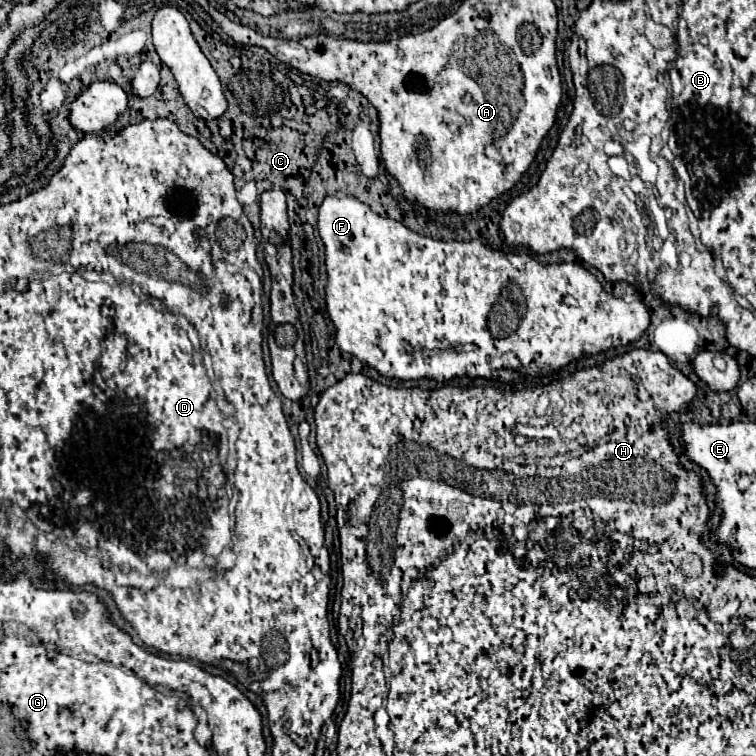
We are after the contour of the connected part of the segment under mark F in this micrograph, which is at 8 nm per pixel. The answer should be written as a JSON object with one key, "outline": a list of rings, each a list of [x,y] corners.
{"outline":[[[342,195],[342,197],[326,197],[320,205],[320,215],[318,215],[318,231],[326,247],[326,271],[328,271],[328,285],[326,285],[326,307],[328,315],[336,327],[336,343],[342,351],[358,357],[362,363],[374,367],[386,377],[396,377],[396,379],[422,379],[422,377],[434,377],[434,379],[446,379],[450,381],[452,377],[486,377],[490,379],[496,369],[516,369],[516,367],[526,367],[530,373],[530,379],[538,375],[552,373],[564,365],[568,365],[572,359],[582,357],[582,355],[596,355],[602,349],[610,347],[622,347],[638,337],[648,329],[650,325],[650,315],[647,307],[640,299],[626,301],[620,297],[614,297],[604,291],[600,281],[582,265],[578,263],[558,263],[558,265],[542,265],[528,253],[506,253],[506,251],[496,251],[492,245],[488,245],[484,239],[476,241],[440,241],[432,239],[426,235],[420,235],[406,225],[390,219],[390,217],[380,217],[370,209],[370,205],[358,201],[356,197]]]}

